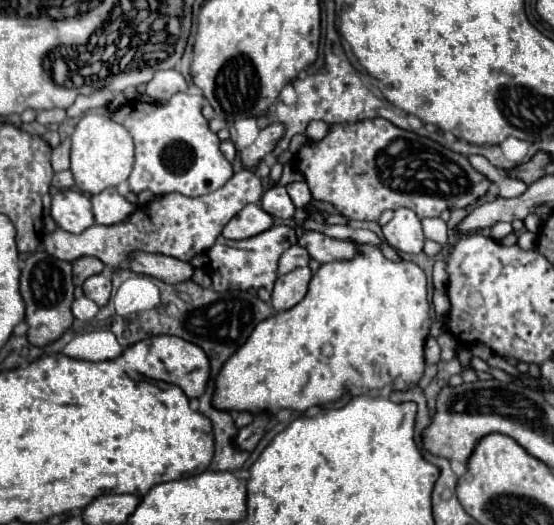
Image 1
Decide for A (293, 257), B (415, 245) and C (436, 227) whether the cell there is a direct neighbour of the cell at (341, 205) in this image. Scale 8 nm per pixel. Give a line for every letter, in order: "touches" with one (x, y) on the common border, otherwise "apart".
A: apart
B: touches (410, 210)
C: touches (430, 216)

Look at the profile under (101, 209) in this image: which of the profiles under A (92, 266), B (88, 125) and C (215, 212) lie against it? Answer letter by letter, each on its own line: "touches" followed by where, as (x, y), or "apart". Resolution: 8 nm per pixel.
A: apart
B: touches (105, 188)
C: touches (117, 222)

